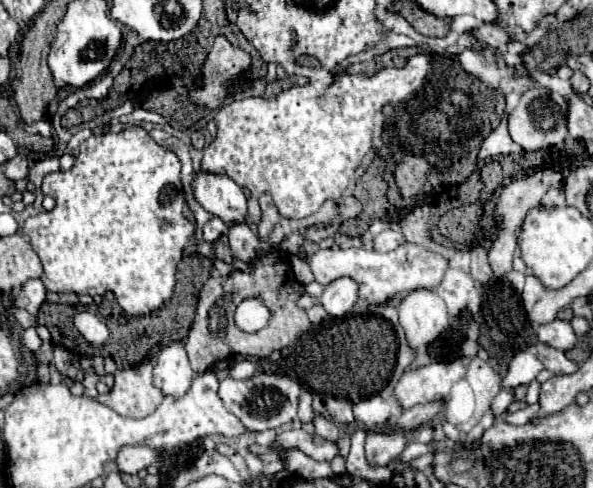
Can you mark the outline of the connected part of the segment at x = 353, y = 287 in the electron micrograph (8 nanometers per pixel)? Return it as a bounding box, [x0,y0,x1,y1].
[321,277,357,317]

